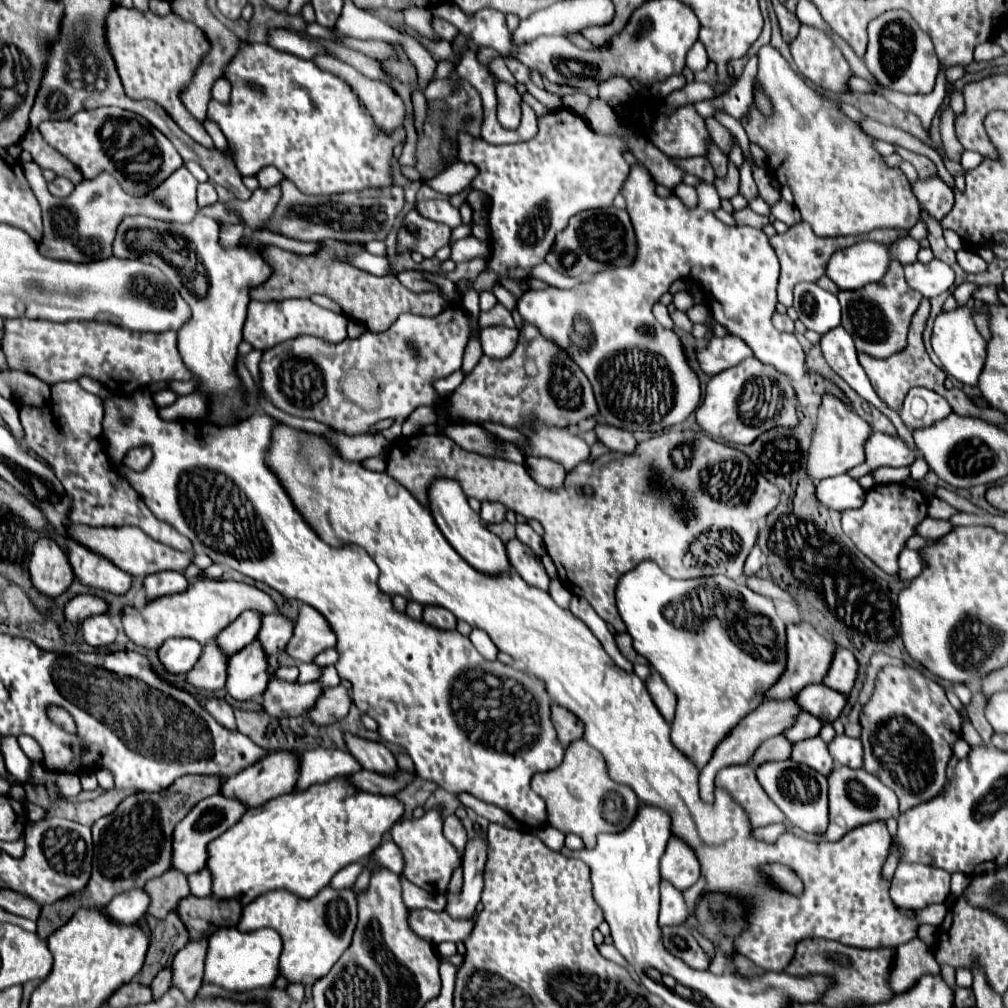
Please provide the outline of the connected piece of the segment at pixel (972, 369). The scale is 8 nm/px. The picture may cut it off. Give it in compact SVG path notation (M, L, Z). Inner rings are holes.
M965 305L961 309L953 309L951 313L939 313L937 319L935 319L931 343L933 343L935 355L941 359L945 371L951 377L955 377L963 385L977 387L977 379L979 379L979 375L983 371L983 365L985 365L985 347L987 347L987 343L973 325L971 305Z

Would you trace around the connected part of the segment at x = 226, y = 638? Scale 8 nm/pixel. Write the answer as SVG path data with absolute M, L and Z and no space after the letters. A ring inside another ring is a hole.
M245 611L241 613L241 617L237 617L229 627L225 627L219 637L215 639L215 643L223 649L223 653L237 653L239 649L243 649L245 645L253 643L257 639L259 627L261 627L261 617L253 611Z

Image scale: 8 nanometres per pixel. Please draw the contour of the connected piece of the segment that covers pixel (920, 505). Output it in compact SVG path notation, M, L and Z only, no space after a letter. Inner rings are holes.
M887 483L887 485L875 485L867 491L865 505L859 509L847 509L843 511L843 531L845 535L855 543L855 547L867 555L877 567L881 567L889 575L899 573L897 557L905 549L905 543L909 537L913 537L917 531L917 525L927 517L929 499L915 487L909 487L905 483Z

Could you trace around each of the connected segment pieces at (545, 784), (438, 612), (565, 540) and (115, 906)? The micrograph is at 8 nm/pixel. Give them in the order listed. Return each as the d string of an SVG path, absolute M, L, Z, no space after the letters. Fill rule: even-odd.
M577 739L567 747L565 759L557 769L535 773L531 779L531 789L545 799L549 823L563 831L565 835L567 833L579 835L585 841L585 847L589 849L593 849L595 837L599 833L619 833L627 829L639 809L639 799L633 793L633 789L609 779L603 755L597 749L593 749L585 739ZM611 813L617 815L609 819L607 815Z
M429 605L425 607L423 611L423 621L437 627L437 629L455 629L455 623L457 619L453 617L453 613L449 613L447 609L441 609L441 607L435 607L435 605Z
M669 431L669 433L657 435L657 437L639 441L635 451L629 455L607 453L595 461L585 461L585 463L577 465L573 469L573 473L567 475L565 485L557 491L547 491L547 489L539 487L529 477L525 465L465 451L445 435L417 433L411 437L401 437L389 449L387 461L389 461L387 473L393 479L397 479L405 489L409 489L409 493L413 493L417 497L417 501L423 505L427 505L429 483L437 477L451 477L461 483L467 497L475 497L479 501L503 503L507 509L515 511L523 517L537 519L545 531L543 533L545 549L547 549L549 557L553 559L553 563L557 565L559 577L565 583L565 587L569 587L571 593L585 597L589 601L589 605L597 611L597 615L601 619L605 619L605 623L609 623L617 633L627 631L621 615L615 613L615 587L617 587L617 581L621 575L631 571L637 563L651 559L669 577L675 577L675 579L691 579L691 577L703 577L703 575L715 575L715 573L727 575L729 579L739 579L743 575L743 563L745 563L751 547L755 545L759 519L763 519L779 503L777 485L773 485L765 477L761 477L761 473L757 473L757 467L749 461L749 457L745 453L741 453L733 447L727 447L719 441L713 441L709 435L697 433L697 431ZM727 461L729 461L729 465L737 467L737 477L727 477L727 471L725 471ZM705 469L707 469L707 475L711 481L707 487L707 489L711 489L711 493L701 493L701 471L705 471ZM653 473L661 473L661 477L665 477L665 481L669 481L669 483L661 485L659 477L649 481L649 477L653 477ZM653 483L659 485L661 489L665 487L673 499L665 497L665 493L657 493L657 489L653 489ZM677 487L685 489L685 493L689 493L689 505L693 505L693 509L687 505L685 497L681 495L681 491Z
M131 889L129 893L113 897L113 901L107 905L107 913L115 923L129 925L147 913L149 901L151 899L145 893L145 889Z

